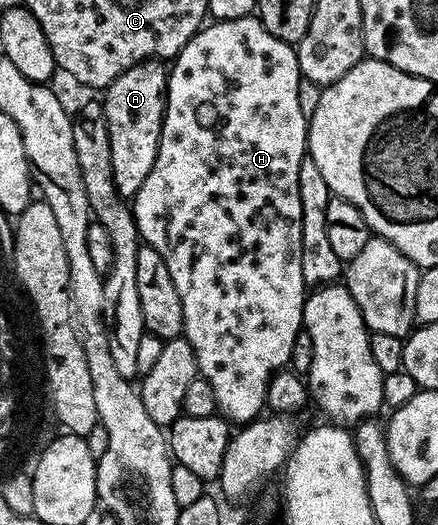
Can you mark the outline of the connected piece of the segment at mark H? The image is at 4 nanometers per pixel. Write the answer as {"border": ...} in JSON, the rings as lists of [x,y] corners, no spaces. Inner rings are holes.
{"border":[[[259,17],[213,21],[197,30],[171,63],[168,107],[164,113],[158,156],[150,176],[142,180],[142,188],[138,188],[131,203],[141,239],[154,247],[162,260],[166,260],[166,268],[170,268],[170,276],[174,279],[174,288],[178,288],[184,317],[183,337],[187,338],[190,348],[194,348],[199,377],[204,378],[210,388],[214,388],[217,411],[232,424],[250,423],[261,417],[268,400],[270,380],[291,363],[294,340],[304,324],[306,287],[302,276],[302,196],[298,196],[298,168],[302,168],[306,157],[309,115],[300,96],[301,81],[295,45],[278,40],[278,36],[270,36]]]}

